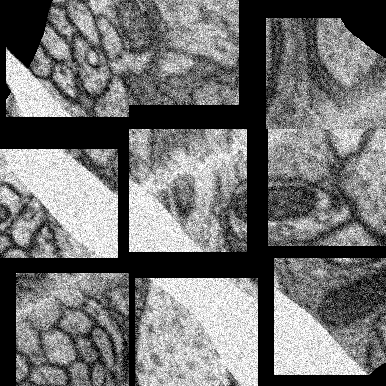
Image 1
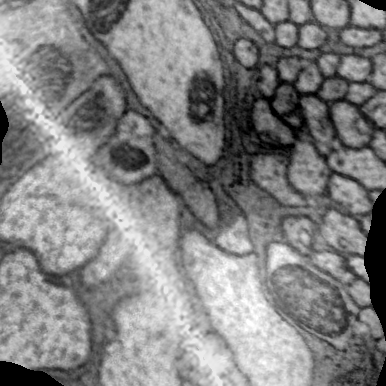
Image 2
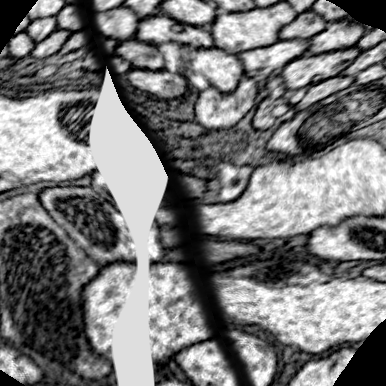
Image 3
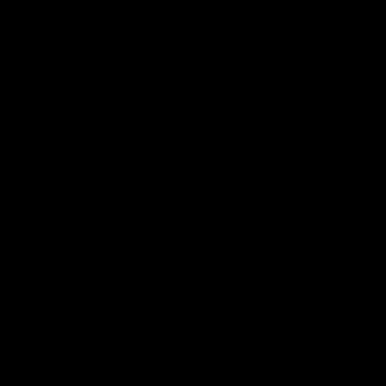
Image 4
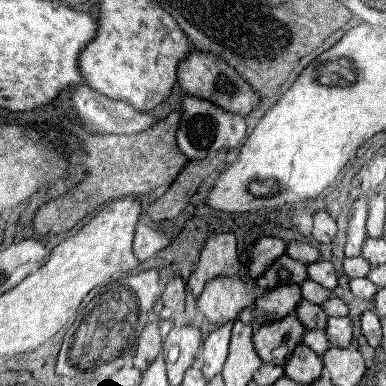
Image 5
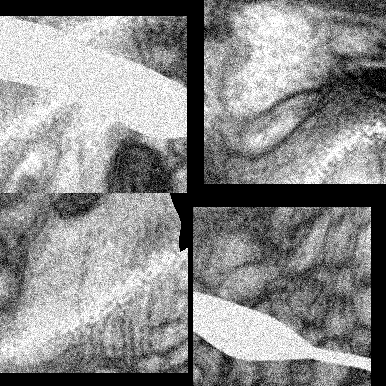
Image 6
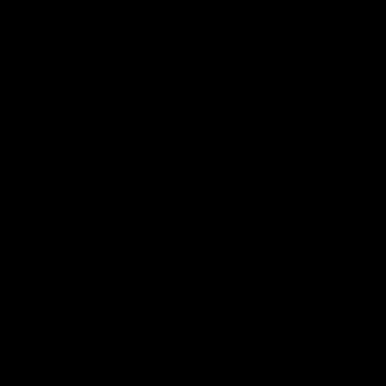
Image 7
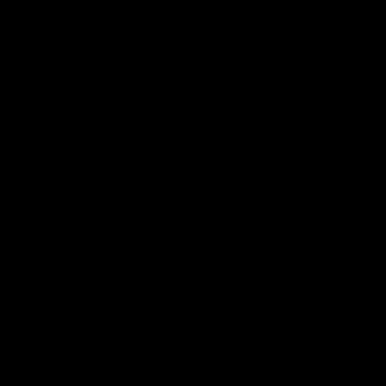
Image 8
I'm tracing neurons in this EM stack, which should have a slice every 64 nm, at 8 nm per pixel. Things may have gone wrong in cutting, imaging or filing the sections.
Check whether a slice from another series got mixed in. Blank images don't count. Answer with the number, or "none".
none

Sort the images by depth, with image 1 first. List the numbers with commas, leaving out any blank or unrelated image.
1, 6, 5, 2, 3

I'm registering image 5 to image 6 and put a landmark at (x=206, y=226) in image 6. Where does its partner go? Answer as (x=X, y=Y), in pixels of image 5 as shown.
(x=200, y=220)

